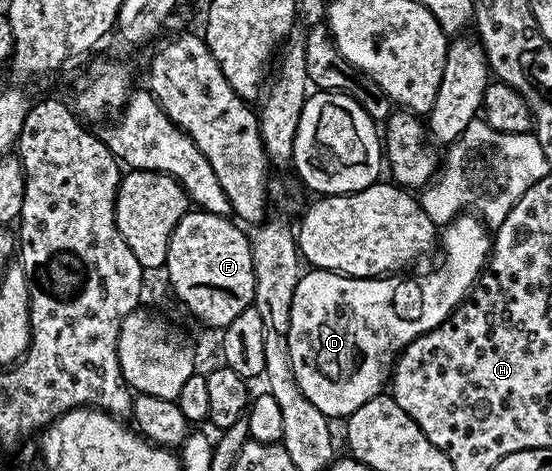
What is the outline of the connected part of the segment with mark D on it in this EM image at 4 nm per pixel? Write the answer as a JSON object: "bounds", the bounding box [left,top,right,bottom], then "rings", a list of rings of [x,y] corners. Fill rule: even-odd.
{"bounds":[288,212,492,420],"rings":[[[463,212],[450,222],[449,225],[441,231],[440,250],[442,246],[442,263],[435,270],[430,270],[426,278],[418,274],[415,278],[402,278],[406,276],[383,276],[381,278],[350,278],[347,274],[339,274],[332,270],[307,269],[299,278],[296,284],[296,296],[292,296],[292,312],[290,313],[290,327],[288,328],[288,348],[290,349],[290,359],[292,360],[292,372],[296,376],[296,384],[300,384],[300,392],[320,408],[327,418],[331,420],[345,420],[349,418],[356,408],[360,408],[370,398],[377,398],[383,393],[382,385],[387,385],[394,369],[394,363],[398,361],[399,354],[406,349],[412,340],[416,340],[422,334],[427,334],[432,328],[436,328],[448,315],[455,310],[461,302],[466,301],[471,290],[474,289],[474,283],[478,281],[478,275],[486,268],[487,261],[492,249],[492,234],[487,225],[478,216],[470,212]]]}

